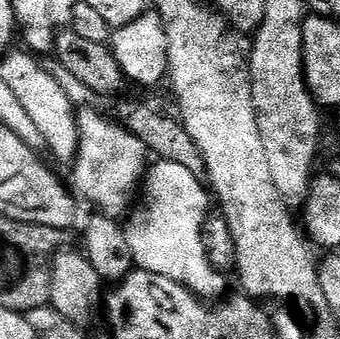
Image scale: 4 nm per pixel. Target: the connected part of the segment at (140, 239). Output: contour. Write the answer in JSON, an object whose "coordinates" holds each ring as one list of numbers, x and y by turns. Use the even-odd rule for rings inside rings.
{"coordinates":[[156,160,154,164,146,170,136,205,128,216,129,221,126,220,125,223,125,236,134,264,138,270,155,273,157,276,167,277,169,280,184,284,203,301,218,300,215,298,219,296,222,298,226,294,224,293,226,276,214,270,207,261,201,237,202,226,211,207,210,194,202,180,188,172,183,165,165,160]]}

